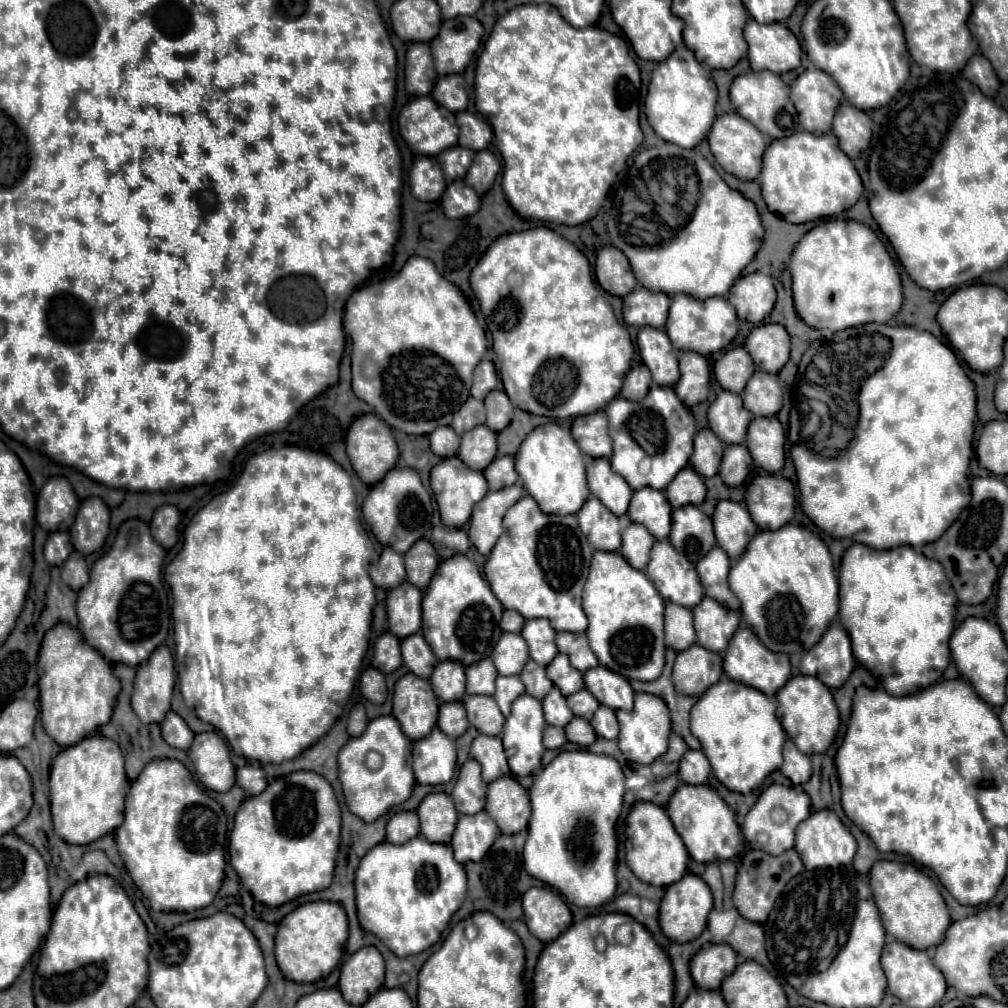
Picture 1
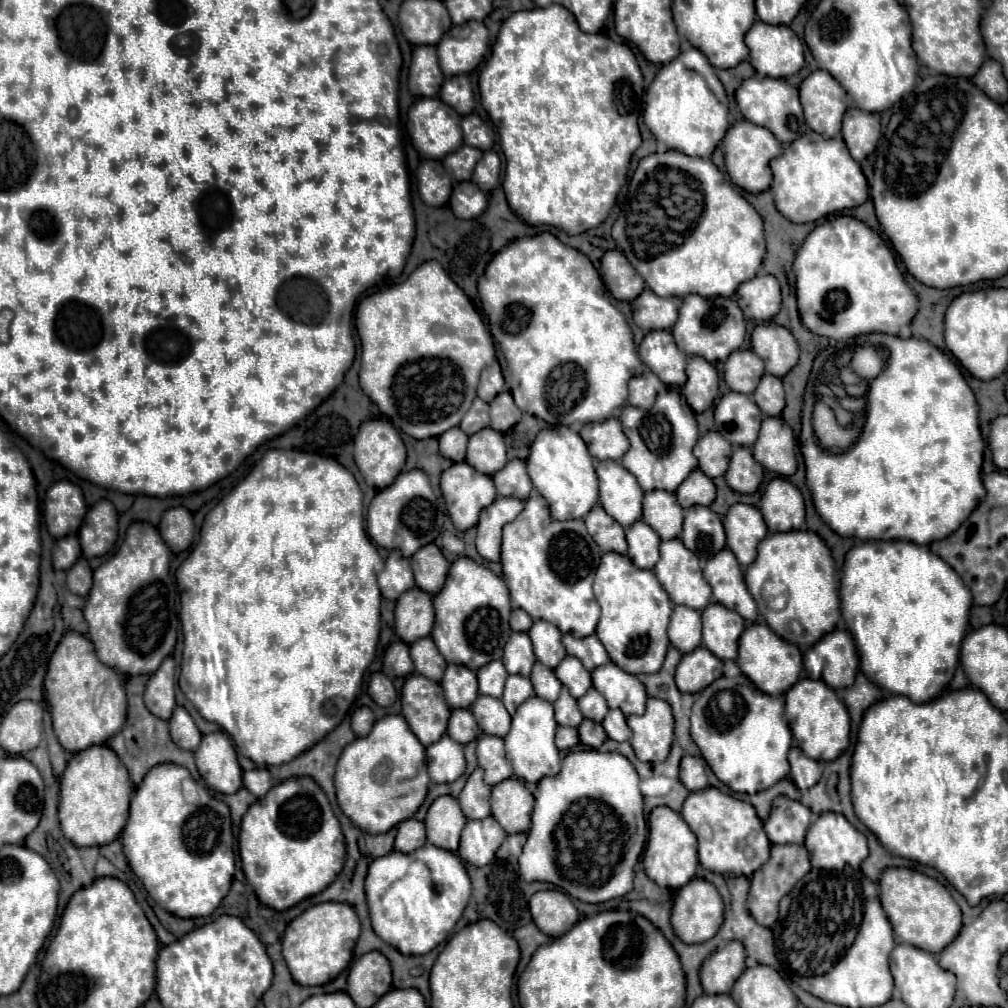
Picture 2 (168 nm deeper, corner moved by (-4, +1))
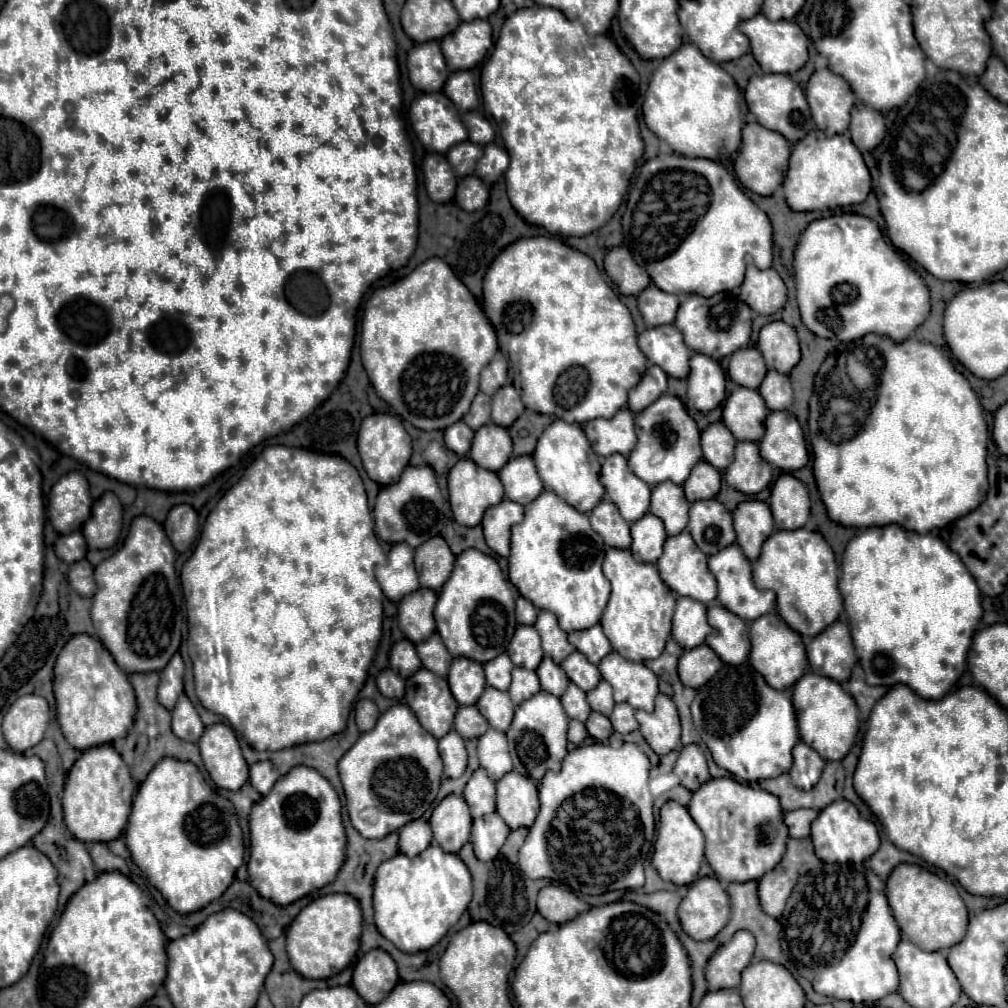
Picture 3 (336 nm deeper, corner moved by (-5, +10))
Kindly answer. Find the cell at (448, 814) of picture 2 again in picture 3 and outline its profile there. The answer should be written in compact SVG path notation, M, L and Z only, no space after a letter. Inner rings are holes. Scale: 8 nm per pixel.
M447 795L429 819L433 829L433 839L447 853L457 853L471 833L471 813L461 795Z

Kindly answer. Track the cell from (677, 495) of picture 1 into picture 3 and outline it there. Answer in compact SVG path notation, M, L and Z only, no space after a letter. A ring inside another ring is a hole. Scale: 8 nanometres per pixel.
M705 461L697 463L691 469L689 479L683 483L683 491L685 497L693 503L699 499L707 499L707 497L715 497L719 493L721 487L721 475L715 467L707 465Z

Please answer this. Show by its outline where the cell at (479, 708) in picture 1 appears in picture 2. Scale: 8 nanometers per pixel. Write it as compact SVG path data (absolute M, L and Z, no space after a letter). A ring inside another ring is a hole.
M478 696L470 710L472 710L478 726L484 730L484 734L492 734L492 736L500 736L500 738L504 738L508 734L510 714L502 706L500 698Z

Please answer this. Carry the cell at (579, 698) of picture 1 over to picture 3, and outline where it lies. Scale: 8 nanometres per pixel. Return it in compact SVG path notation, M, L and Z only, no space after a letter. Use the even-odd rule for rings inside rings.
M601 679L599 685L597 685L593 691L587 693L587 701L589 701L589 705L591 705L593 711L603 713L603 715L611 715L611 709L613 709L613 705L615 705L611 685Z

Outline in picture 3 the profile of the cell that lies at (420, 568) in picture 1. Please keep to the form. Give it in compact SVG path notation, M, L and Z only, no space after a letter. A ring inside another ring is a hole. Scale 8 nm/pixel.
M431 537L431 541L425 541L419 549L415 549L415 565L419 569L421 587L439 591L451 575L453 563L455 555L443 537Z

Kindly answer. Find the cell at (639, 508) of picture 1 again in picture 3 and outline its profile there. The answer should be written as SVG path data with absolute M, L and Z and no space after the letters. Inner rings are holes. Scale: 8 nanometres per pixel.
M663 481L651 489L651 513L655 513L665 529L667 535L681 533L687 527L687 511L689 501L685 499L683 487L671 481Z

